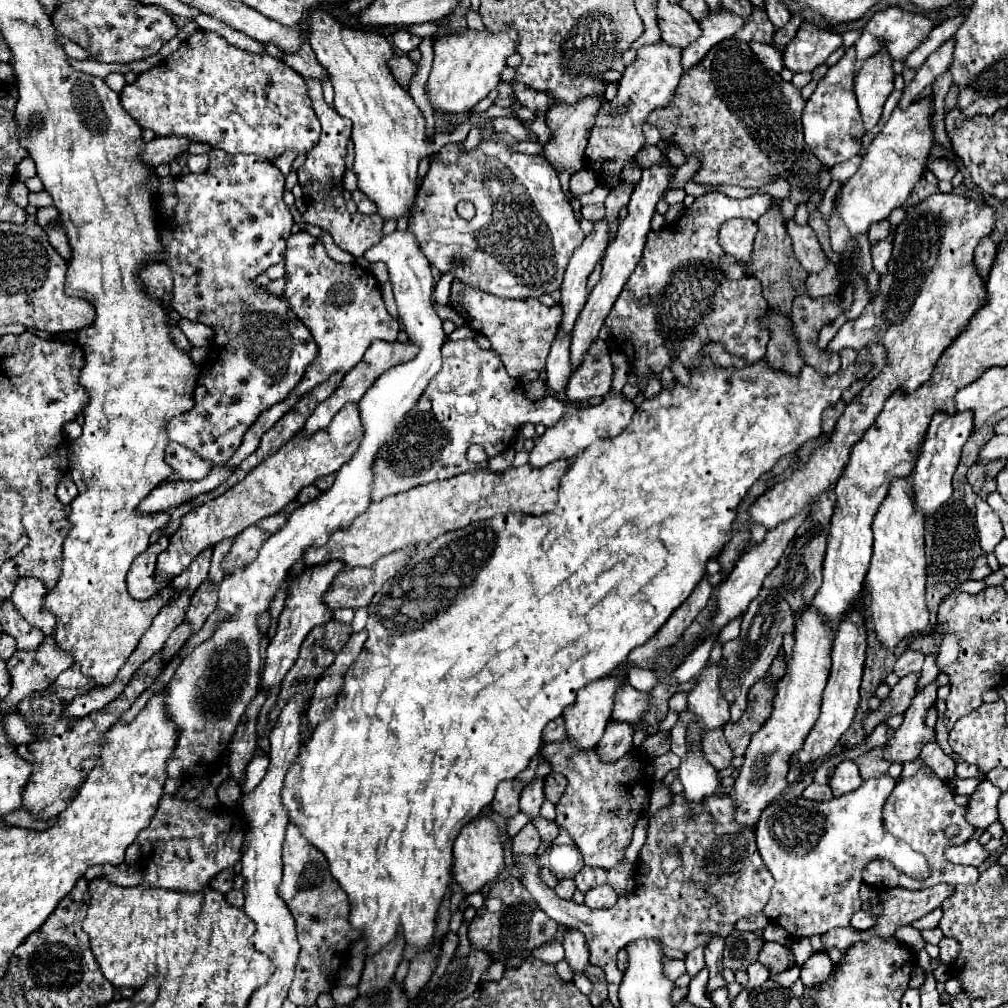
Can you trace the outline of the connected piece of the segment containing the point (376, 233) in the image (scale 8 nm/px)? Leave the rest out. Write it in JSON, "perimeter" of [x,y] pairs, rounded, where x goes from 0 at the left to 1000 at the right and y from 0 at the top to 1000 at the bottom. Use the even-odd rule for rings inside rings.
{"perimeter":[[[309,81],[309,83],[305,83],[305,89],[307,89],[307,97],[311,101],[311,109],[313,109],[313,113],[314,113],[318,125],[320,125],[320,131],[318,131],[314,145],[309,147],[309,151],[305,151],[303,163],[295,169],[297,183],[303,190],[303,202],[305,202],[305,210],[301,212],[301,220],[313,222],[313,224],[324,228],[338,248],[356,256],[364,246],[368,246],[370,242],[374,242],[378,238],[380,218],[376,218],[376,214],[346,212],[342,208],[340,173],[342,173],[344,141],[348,137],[348,121],[344,117],[336,115],[330,107],[326,107],[322,103],[318,83]]]}

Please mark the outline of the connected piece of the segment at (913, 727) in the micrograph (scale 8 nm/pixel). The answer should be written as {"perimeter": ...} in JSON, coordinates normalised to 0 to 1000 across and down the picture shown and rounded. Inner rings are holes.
{"perimeter":[[[926,675],[924,679],[920,679],[916,685],[912,685],[906,690],[904,700],[896,708],[896,718],[888,724],[888,732],[884,734],[884,738],[880,742],[880,754],[892,756],[892,758],[902,756],[912,750],[912,746],[918,738],[930,736],[928,724],[920,722],[920,718],[918,718],[918,710],[920,710],[922,702],[928,700],[930,683],[932,681]]]}

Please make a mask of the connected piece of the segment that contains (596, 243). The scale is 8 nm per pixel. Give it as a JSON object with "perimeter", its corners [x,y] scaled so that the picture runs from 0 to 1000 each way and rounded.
{"perimeter":[[[600,218],[590,222],[590,228],[578,238],[578,242],[568,250],[561,276],[557,282],[557,306],[559,306],[559,315],[557,315],[557,329],[563,333],[566,331],[570,317],[574,310],[580,304],[582,298],[582,276],[588,270],[592,258],[598,254],[600,246],[604,242],[604,228],[600,224]]]}

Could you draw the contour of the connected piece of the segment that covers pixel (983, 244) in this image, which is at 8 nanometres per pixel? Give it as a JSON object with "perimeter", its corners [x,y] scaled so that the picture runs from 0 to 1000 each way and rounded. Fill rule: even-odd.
{"perimeter":[[[977,234],[977,236],[971,240],[971,244],[967,246],[967,264],[971,266],[969,270],[971,270],[971,274],[975,276],[975,280],[977,280],[979,274],[981,274],[981,268],[983,268],[983,262],[985,262],[987,254],[989,254],[989,242],[987,242],[981,234]]]}

